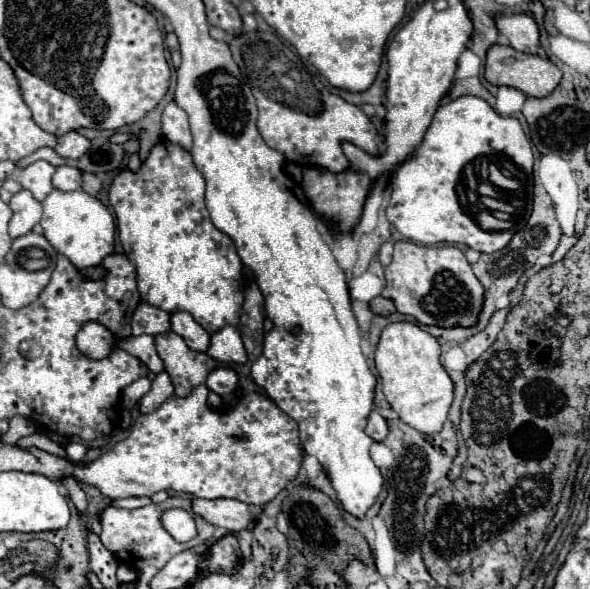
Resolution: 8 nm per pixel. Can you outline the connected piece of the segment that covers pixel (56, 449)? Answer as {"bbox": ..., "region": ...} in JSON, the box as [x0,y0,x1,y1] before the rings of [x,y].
{"bbox":[16,433,68,459],"region":[[[34,433],[34,435],[28,435],[28,437],[22,437],[22,439],[18,439],[18,441],[16,441],[16,447],[20,447],[20,449],[38,447],[38,449],[42,449],[42,451],[48,451],[48,453],[52,453],[52,455],[58,455],[58,457],[64,457],[64,459],[68,459],[68,457],[66,457],[66,449],[64,449],[62,445],[54,443],[50,437],[42,435],[42,433]]]}

